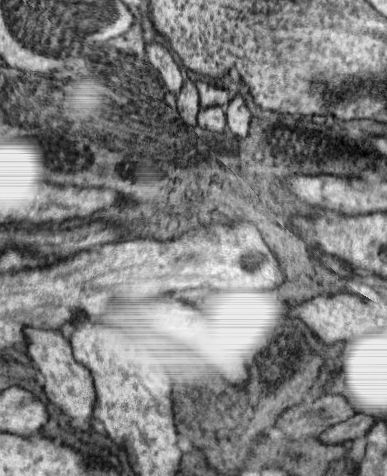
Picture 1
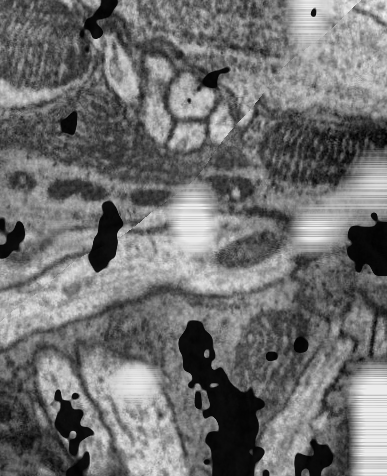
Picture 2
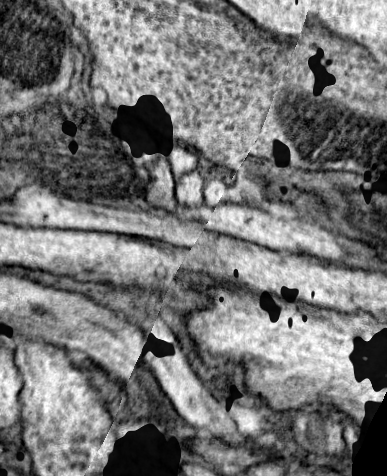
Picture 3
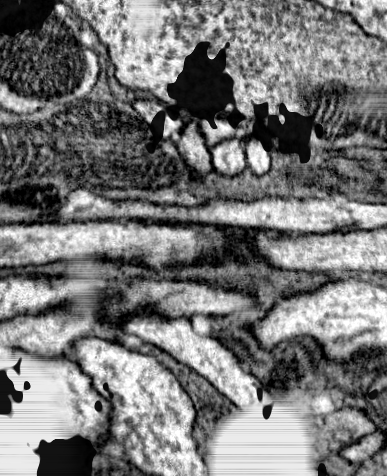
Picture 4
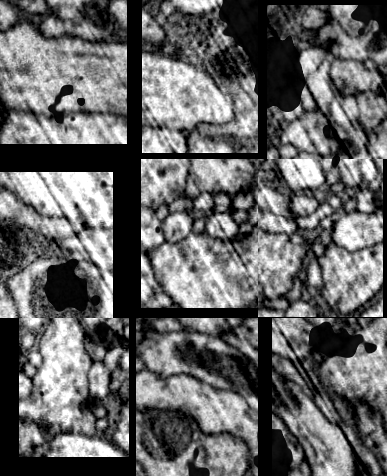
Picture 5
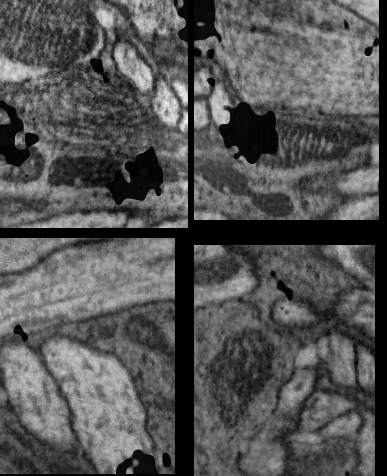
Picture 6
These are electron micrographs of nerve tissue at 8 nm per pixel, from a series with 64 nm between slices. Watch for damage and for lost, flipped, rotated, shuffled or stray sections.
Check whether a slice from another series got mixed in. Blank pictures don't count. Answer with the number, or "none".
5

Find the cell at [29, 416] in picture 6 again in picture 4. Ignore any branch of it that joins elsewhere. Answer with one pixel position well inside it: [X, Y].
[72, 408]

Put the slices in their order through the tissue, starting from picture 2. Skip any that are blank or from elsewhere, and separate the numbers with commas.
2, 6, 1, 4, 3

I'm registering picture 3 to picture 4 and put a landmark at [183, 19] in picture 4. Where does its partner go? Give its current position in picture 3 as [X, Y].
[176, 44]

